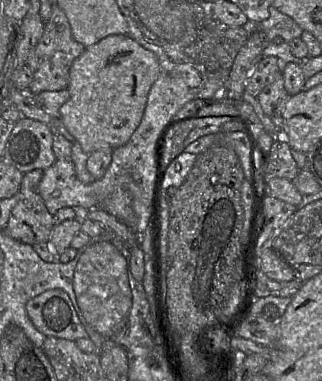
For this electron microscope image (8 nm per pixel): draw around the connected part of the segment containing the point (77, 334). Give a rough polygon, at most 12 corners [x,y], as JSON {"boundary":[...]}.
{"boundary":[[49,289],[26,303],[45,336],[87,337],[68,294]]}

